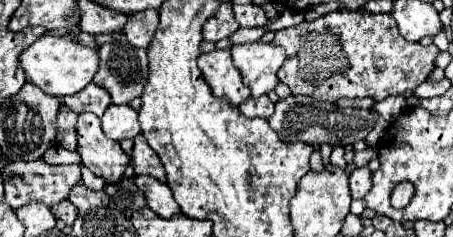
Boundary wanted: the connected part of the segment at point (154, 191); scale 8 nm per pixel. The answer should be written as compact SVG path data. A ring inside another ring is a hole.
M134 176L134 182L138 182L138 188L142 188L142 192L146 192L146 200L150 200L148 208L152 208L158 216L172 218L182 212L168 184L158 182L152 176Z

